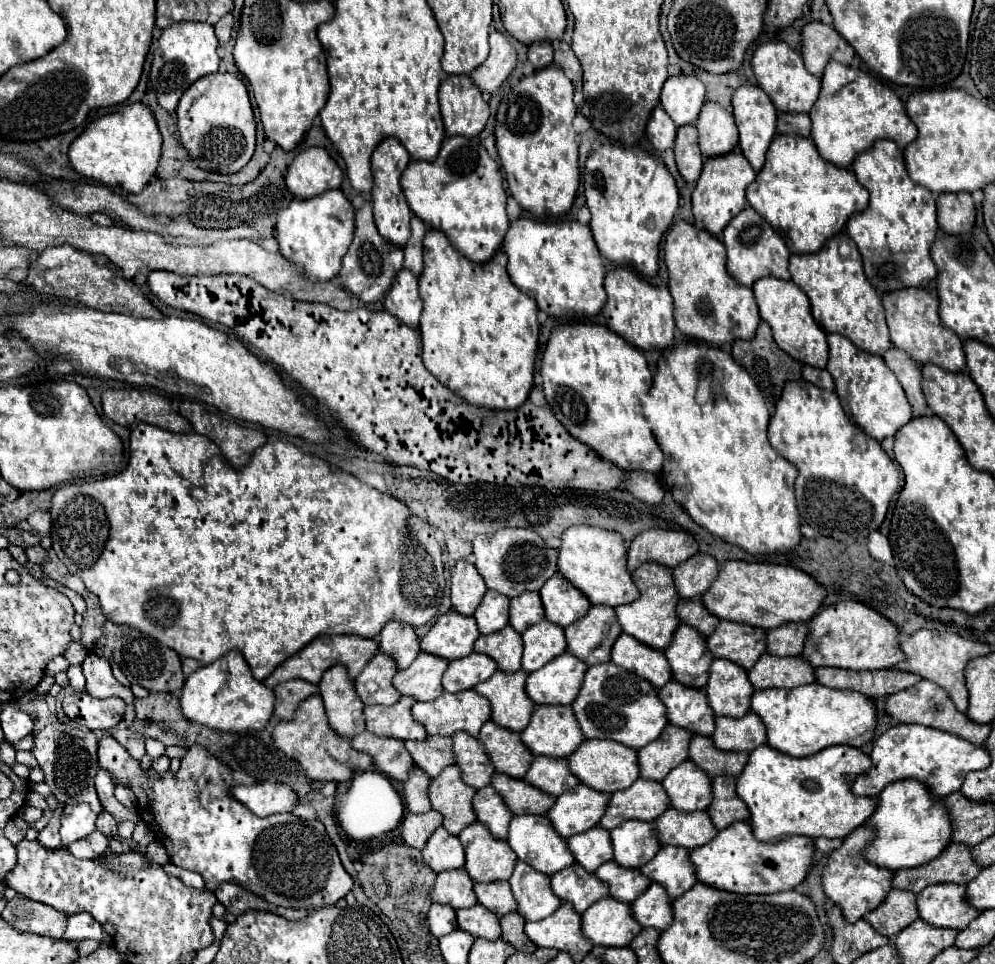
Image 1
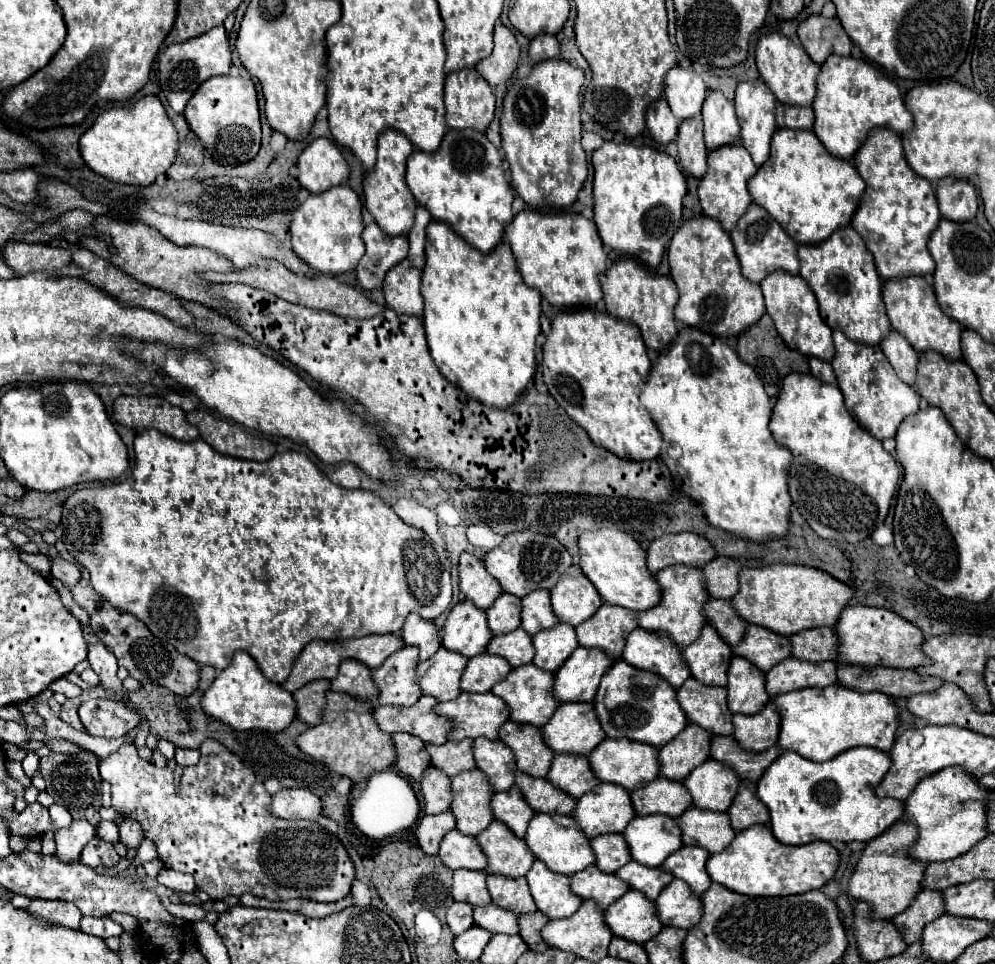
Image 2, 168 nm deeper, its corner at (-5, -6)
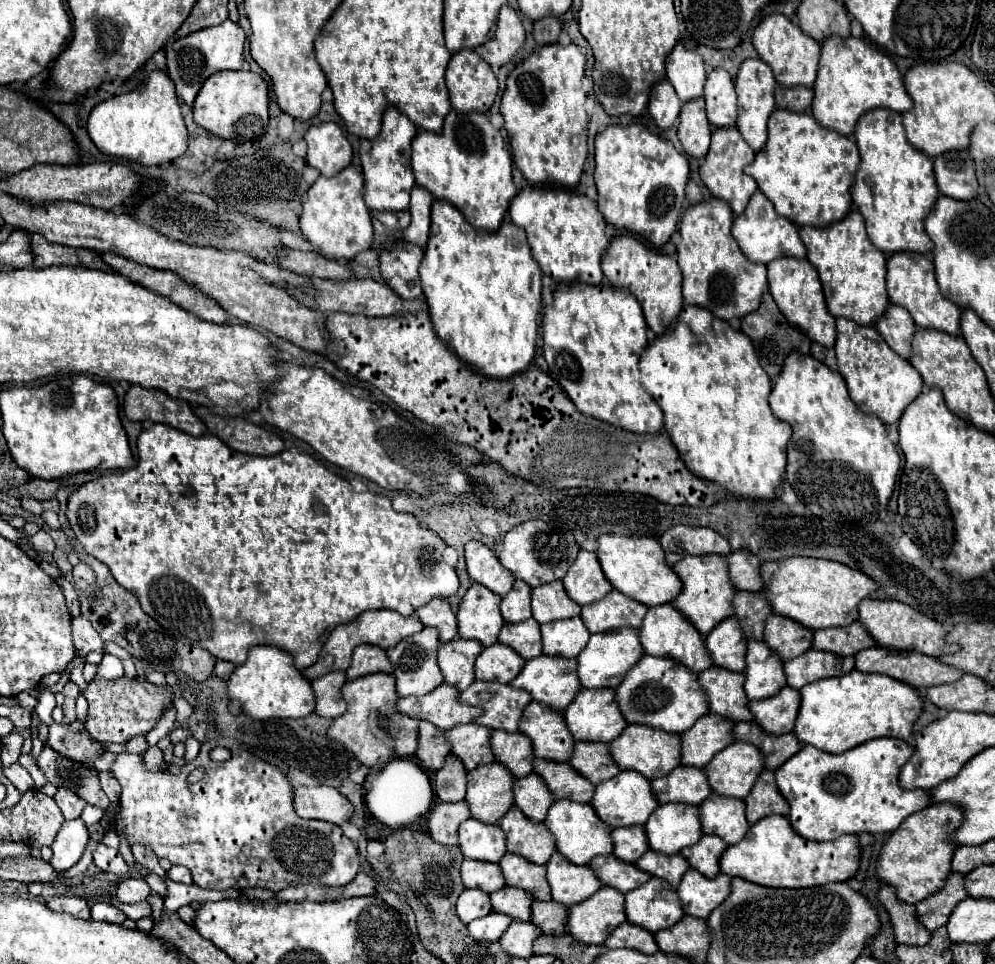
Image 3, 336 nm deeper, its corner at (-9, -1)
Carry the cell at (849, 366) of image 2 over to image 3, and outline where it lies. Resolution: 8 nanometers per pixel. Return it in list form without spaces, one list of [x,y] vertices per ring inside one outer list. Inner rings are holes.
[[[837,318],[837,344],[835,344],[839,372],[847,382],[849,396],[865,414],[877,416],[883,424],[895,424],[903,410],[921,394],[923,380],[919,372],[895,354],[873,326],[859,326],[851,320]]]

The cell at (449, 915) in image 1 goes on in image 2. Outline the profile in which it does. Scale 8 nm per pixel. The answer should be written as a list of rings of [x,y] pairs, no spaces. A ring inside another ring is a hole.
[[[453,903],[447,911],[447,925],[451,927],[451,931],[455,935],[467,931],[469,927],[473,927],[473,907],[469,903]]]

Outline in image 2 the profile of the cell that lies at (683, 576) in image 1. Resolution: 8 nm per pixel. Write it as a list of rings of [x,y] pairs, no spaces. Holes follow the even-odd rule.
[[[715,557],[703,567],[707,591],[715,599],[731,599],[739,591],[739,563],[731,557]]]

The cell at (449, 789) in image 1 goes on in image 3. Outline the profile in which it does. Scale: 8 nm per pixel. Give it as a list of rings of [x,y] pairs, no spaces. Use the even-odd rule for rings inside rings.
[[[491,762],[487,766],[477,766],[475,770],[467,772],[467,796],[465,796],[465,802],[469,804],[471,818],[475,818],[475,820],[479,820],[483,824],[497,824],[497,818],[501,818],[513,806],[511,786],[513,786],[513,776],[499,762]]]

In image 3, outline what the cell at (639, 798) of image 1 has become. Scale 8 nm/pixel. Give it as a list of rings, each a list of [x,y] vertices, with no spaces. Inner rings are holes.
[[[677,766],[671,774],[653,780],[651,790],[659,804],[683,802],[683,804],[699,806],[711,794],[703,770],[691,766]]]

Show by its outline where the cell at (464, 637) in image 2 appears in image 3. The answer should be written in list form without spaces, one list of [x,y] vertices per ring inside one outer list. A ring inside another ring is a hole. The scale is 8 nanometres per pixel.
[[[471,584],[457,610],[459,636],[465,640],[477,640],[485,648],[495,644],[499,630],[505,624],[499,612],[499,602],[501,598],[491,594],[485,586]]]

